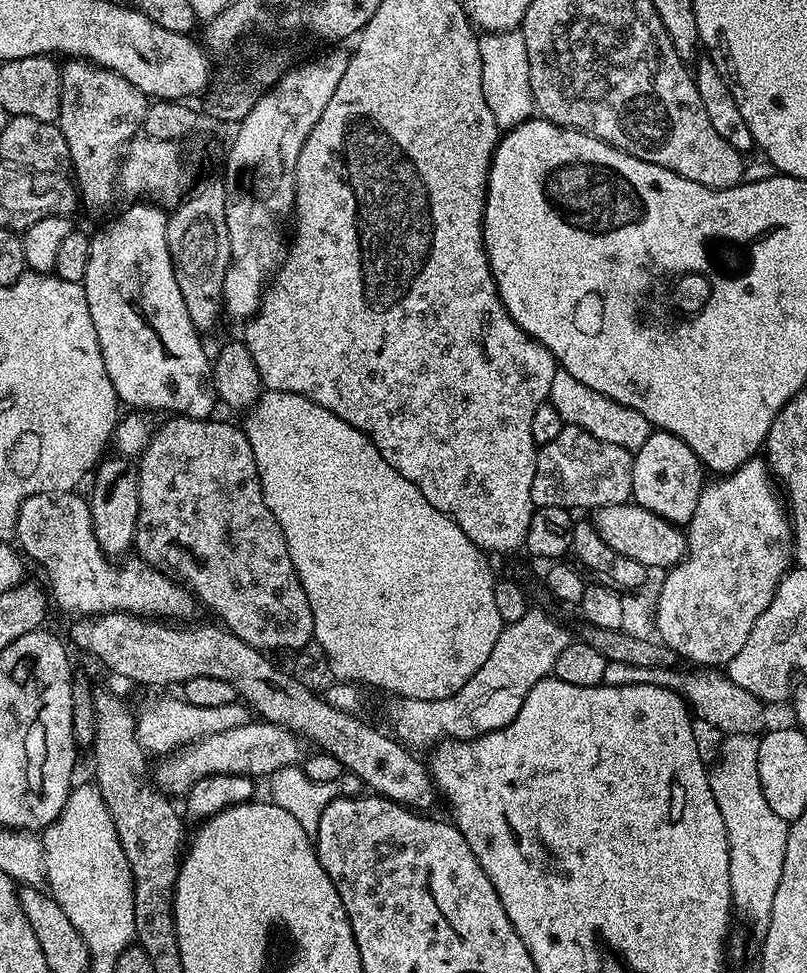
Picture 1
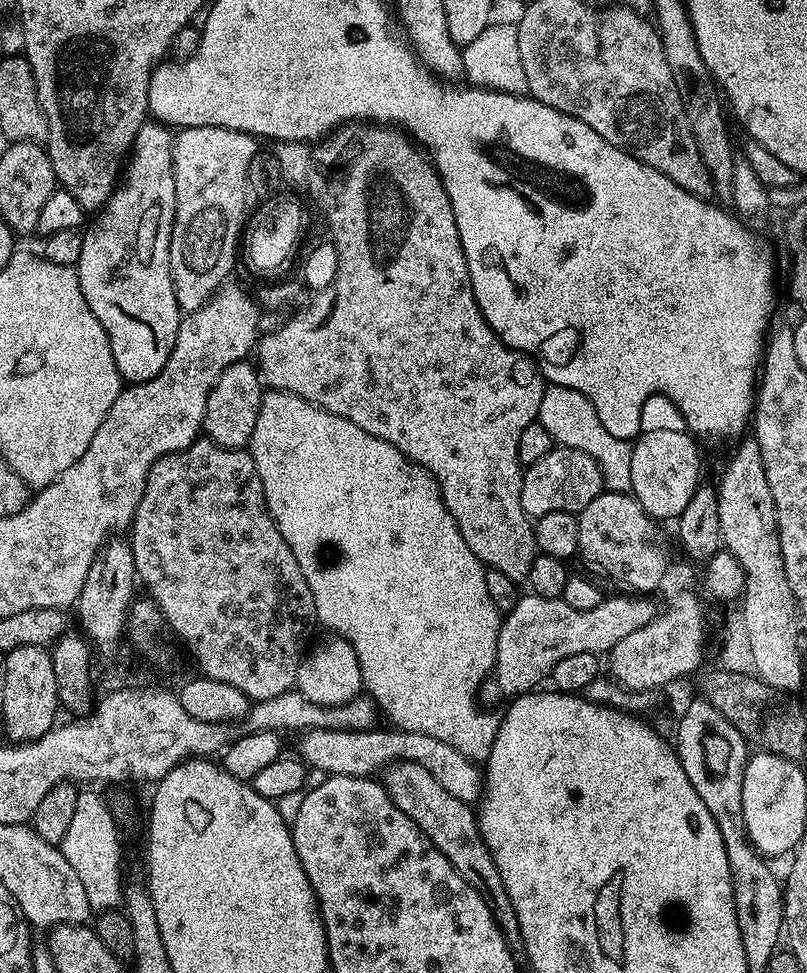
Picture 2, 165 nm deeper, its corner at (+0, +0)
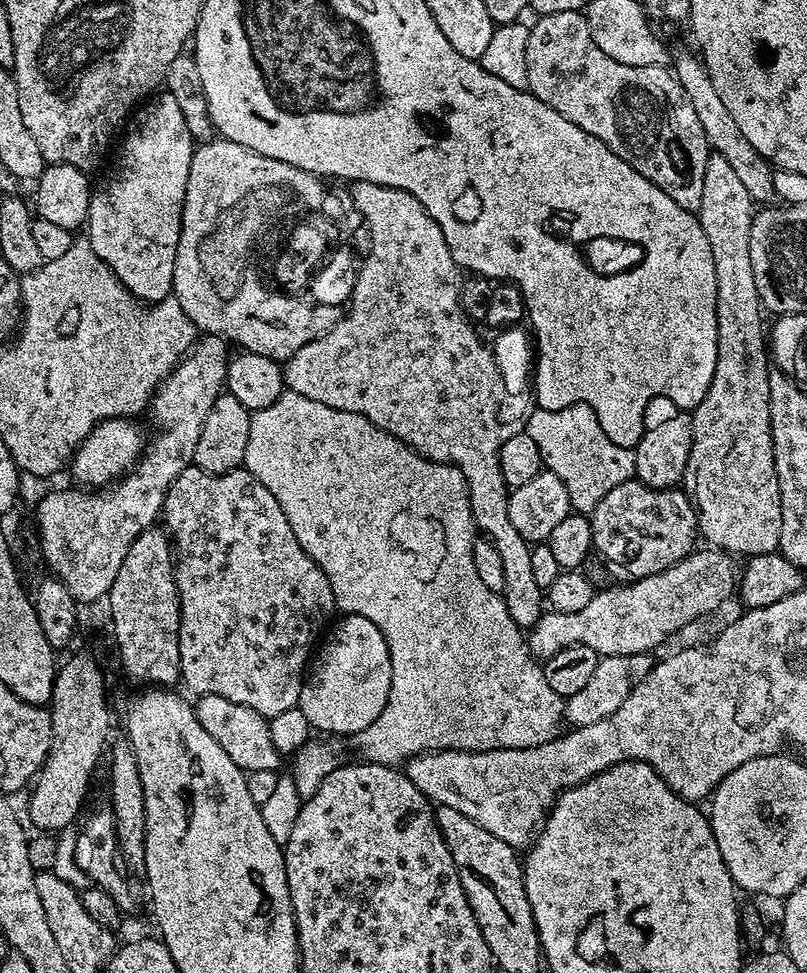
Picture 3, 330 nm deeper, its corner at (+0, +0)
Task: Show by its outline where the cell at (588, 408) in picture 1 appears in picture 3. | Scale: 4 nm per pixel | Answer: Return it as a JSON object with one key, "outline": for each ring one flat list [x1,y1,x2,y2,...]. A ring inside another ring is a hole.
{"outline":[[586,403,568,404,560,411,535,407,525,431,537,443,544,468,557,474,566,485,572,509,577,513,590,514,605,494,635,477,635,451,617,446,606,437,593,408]]}

